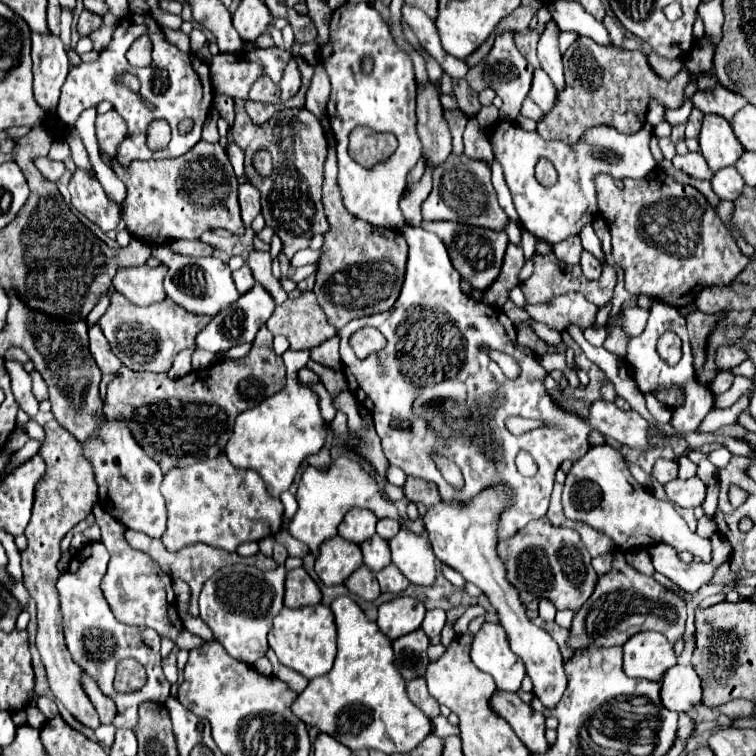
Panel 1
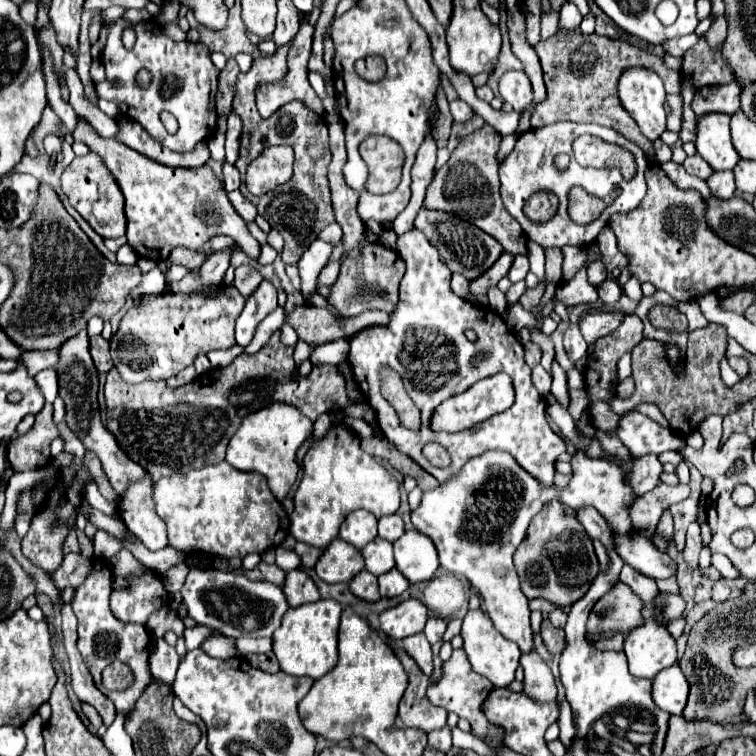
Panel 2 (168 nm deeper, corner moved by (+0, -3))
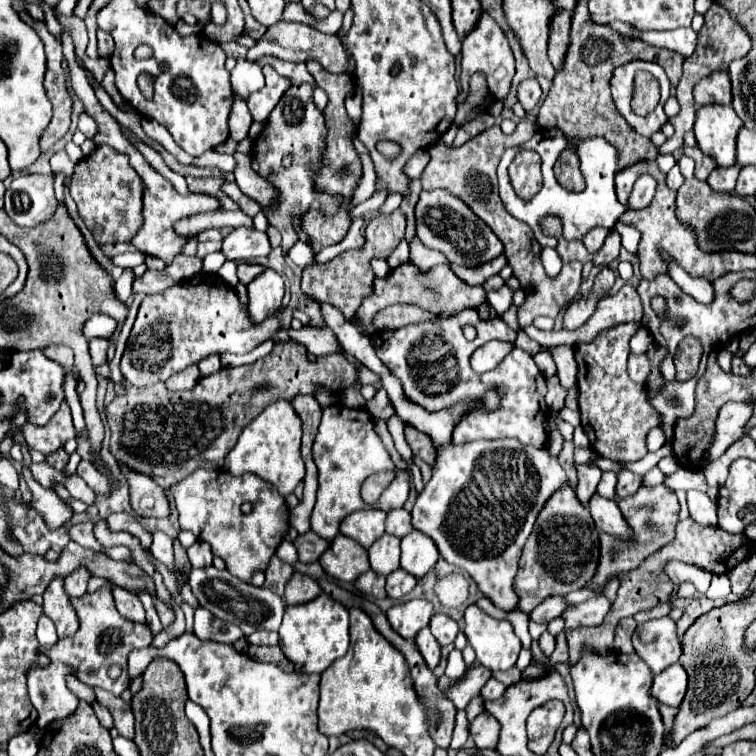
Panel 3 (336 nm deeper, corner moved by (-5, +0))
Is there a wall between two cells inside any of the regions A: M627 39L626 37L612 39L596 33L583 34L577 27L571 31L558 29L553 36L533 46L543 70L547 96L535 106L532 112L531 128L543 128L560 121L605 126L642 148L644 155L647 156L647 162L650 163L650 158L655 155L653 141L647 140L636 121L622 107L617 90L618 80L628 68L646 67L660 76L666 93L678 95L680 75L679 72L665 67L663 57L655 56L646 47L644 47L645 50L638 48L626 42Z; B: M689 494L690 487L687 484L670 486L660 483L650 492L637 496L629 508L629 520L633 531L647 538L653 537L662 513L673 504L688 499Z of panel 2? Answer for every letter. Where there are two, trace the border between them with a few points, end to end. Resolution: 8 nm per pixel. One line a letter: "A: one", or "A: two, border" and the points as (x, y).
A: one
B: one

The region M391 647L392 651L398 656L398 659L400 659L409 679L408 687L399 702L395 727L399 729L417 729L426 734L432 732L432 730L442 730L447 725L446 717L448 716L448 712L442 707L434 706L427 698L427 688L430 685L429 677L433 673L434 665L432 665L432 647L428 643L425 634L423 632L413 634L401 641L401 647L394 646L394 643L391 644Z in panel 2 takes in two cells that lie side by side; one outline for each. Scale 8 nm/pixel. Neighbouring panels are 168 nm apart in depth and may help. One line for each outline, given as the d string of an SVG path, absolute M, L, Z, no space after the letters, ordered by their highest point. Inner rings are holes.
M423 632L404 638L401 641L401 648L418 664L420 670L426 677L432 675L434 669L434 665L432 665L433 651Z
M394 643L391 647L409 679L408 687L399 702L395 727L417 729L426 734L432 730L442 730L447 725L448 712L442 707L434 706L428 700L429 677L422 673L418 664L403 648L394 646Z

